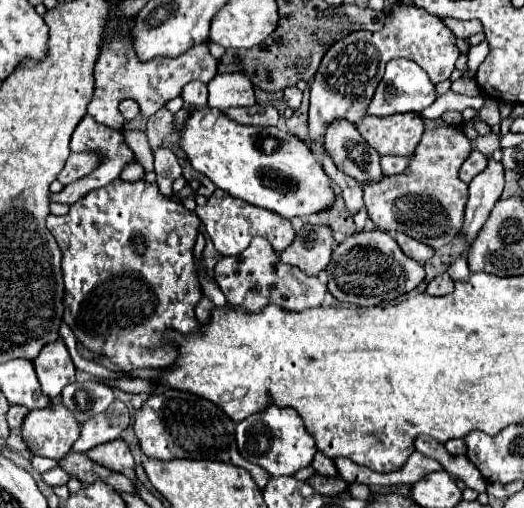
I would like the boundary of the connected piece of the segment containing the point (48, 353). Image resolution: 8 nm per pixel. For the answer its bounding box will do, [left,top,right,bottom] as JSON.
[33,340,75,398]

